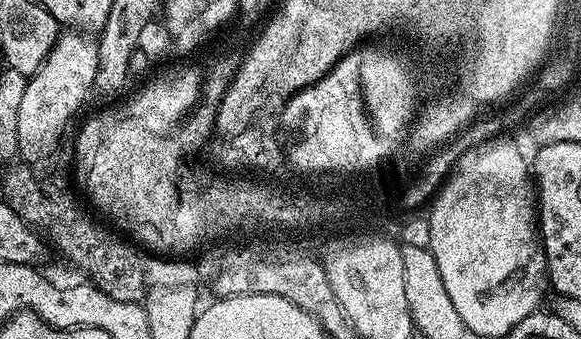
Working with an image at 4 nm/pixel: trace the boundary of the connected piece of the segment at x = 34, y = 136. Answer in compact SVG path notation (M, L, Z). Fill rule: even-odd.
M88 32L61 33L53 50L35 75L28 78L22 104L16 117L16 143L28 160L48 154L60 142L68 121L92 94L94 76L98 72L97 39Z

